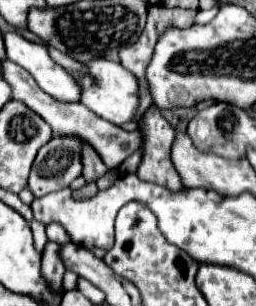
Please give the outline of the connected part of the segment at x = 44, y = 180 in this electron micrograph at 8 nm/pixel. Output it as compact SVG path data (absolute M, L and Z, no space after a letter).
M55 137L45 143L29 175L29 189L35 197L65 189L81 175L81 141L77 137Z

